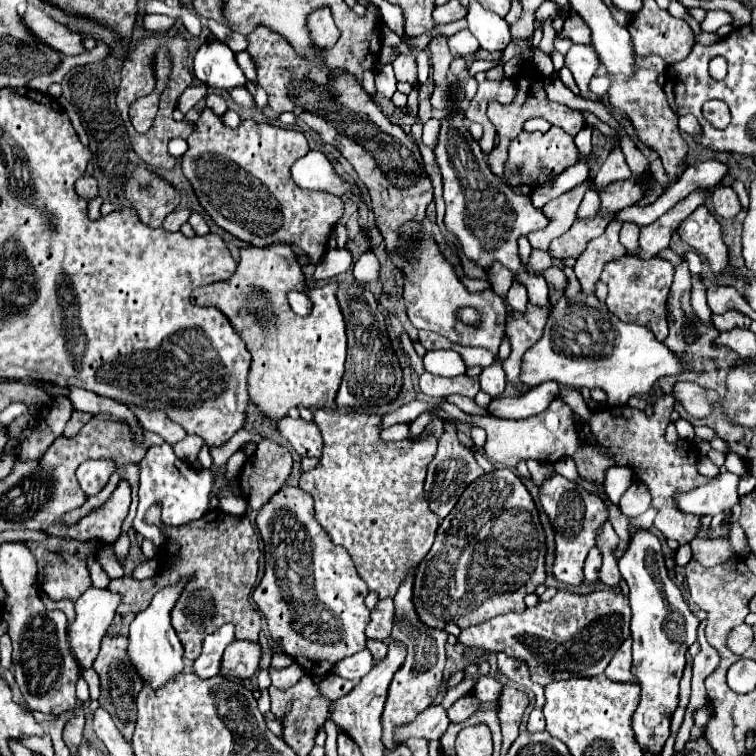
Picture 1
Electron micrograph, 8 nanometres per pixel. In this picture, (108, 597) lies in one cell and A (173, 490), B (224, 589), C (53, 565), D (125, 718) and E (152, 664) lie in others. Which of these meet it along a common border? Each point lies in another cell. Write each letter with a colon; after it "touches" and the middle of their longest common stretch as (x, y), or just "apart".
A: apart
B: touches (119, 594)
C: touches (84, 592)
D: touches (98, 650)
E: apart

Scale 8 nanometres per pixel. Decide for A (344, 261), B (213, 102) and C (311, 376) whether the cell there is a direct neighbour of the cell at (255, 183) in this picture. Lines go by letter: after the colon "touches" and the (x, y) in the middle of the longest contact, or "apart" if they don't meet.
A: touches (323, 256)
B: touches (212, 110)
C: touches (270, 246)

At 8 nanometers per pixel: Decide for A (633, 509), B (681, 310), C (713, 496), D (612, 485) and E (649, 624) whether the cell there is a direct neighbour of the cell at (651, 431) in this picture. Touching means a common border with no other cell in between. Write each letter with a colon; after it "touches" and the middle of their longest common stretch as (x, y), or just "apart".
A: touches (647, 489)
B: touches (698, 384)
C: touches (685, 491)
D: touches (628, 469)
E: touches (659, 534)

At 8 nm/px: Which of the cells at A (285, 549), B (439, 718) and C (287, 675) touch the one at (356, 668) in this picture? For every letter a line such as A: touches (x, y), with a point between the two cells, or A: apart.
A: touches (345, 658)
B: apart
C: apart

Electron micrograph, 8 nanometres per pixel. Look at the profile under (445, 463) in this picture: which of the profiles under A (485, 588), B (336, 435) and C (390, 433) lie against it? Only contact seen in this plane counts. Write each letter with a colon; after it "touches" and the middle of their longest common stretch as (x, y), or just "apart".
A: touches (461, 495)
B: touches (424, 484)
C: apart

